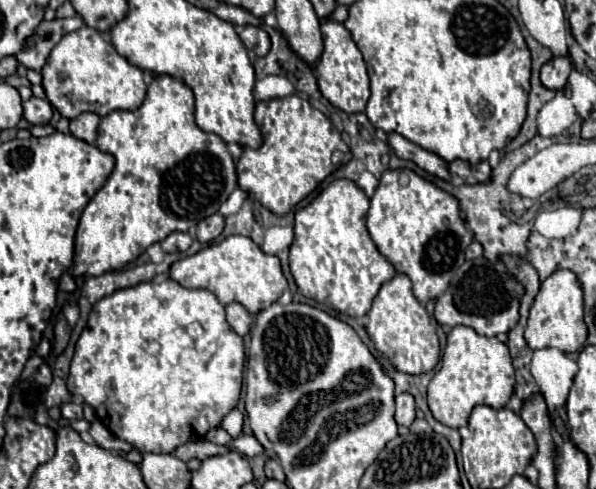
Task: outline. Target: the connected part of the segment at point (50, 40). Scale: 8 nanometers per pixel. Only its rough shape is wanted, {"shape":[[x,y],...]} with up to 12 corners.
{"shape":[[82,17],[42,21],[16,59],[40,71],[64,33]]}

